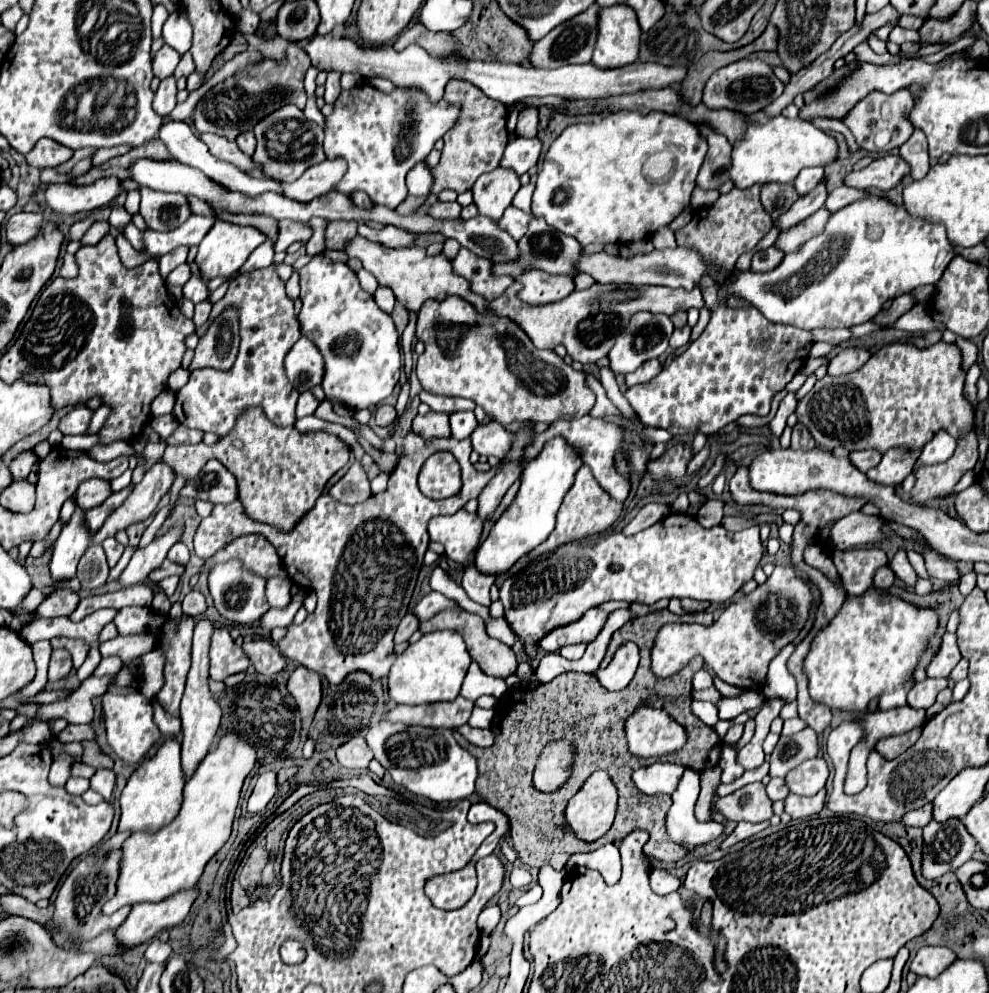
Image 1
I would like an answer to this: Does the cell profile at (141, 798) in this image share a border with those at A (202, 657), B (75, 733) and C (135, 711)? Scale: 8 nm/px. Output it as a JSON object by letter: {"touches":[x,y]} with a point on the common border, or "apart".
{"A":{"touches":[180,762]},"B":"apart","C":{"touches":[140,763]}}

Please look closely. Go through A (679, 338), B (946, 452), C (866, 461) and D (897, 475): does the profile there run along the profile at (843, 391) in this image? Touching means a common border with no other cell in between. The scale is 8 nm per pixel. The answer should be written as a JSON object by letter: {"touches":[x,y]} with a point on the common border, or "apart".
{"A":"apart","B":{"touches":[936,434]},"C":{"touches":[867,448]},"D":{"touches":[902,448]}}

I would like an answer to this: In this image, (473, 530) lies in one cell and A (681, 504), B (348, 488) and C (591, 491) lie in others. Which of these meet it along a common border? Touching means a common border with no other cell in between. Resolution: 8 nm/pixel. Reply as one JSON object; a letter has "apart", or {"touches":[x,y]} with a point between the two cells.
{"A":"apart","B":"apart","C":"apart"}

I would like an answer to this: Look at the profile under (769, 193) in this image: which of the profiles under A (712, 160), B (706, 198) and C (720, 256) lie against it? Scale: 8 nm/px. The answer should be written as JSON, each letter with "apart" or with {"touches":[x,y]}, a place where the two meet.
{"A":"apart","B":"apart","C":{"touches":[763,206]}}

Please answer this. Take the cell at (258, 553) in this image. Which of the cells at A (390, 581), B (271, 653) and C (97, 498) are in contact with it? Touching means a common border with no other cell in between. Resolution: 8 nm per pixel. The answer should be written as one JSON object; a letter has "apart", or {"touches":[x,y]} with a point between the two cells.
{"A":{"touches":[267,541]},"B":"apart","C":"apart"}

